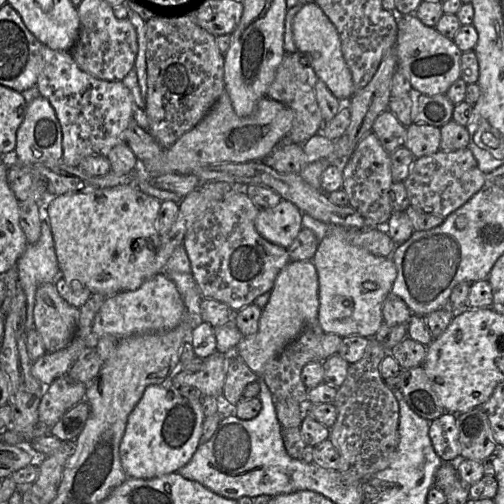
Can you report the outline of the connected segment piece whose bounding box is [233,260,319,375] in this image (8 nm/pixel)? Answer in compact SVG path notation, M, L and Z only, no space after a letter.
M310 260L292 261L278 273L270 298L261 311L258 330L242 337L233 354L239 357L255 374L262 375L265 365L277 357L283 349L308 325L318 320L318 274Z

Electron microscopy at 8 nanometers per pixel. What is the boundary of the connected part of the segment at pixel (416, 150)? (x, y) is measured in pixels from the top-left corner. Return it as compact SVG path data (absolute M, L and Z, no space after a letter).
M412 123L406 127L404 147L415 159L437 152L440 150L440 128Z

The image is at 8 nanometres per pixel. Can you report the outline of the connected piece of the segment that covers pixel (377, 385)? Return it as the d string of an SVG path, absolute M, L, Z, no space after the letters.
M369 338L363 357L358 362L349 365L347 376L343 384L337 388L337 394L333 402L333 405L336 407L337 410L337 419L335 423L329 428L328 440L331 441L340 456L340 467L338 470L335 471L342 472L343 480L347 483L357 483L362 478L368 477L388 467L388 465L393 461L394 452L399 442L399 405L393 392L384 383L384 380L382 379L379 372L379 365L387 356L387 354L388 351L386 351L386 349L377 340L375 340L374 338Z

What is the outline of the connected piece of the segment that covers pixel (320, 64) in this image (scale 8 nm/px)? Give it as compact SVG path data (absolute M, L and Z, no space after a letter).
M314 2L305 4L295 15L292 22L293 40L299 52L306 53L310 58L310 67L315 71L318 79L323 81L331 93L341 102L347 102L356 92L351 72L344 60L339 34L321 8Z

